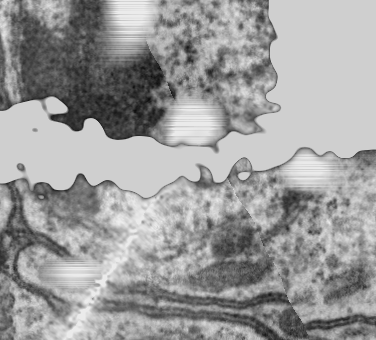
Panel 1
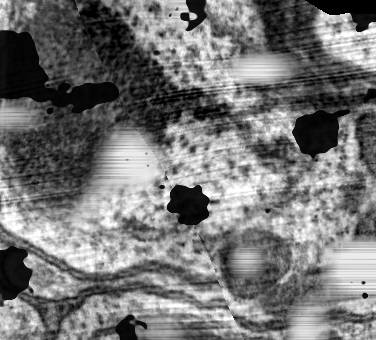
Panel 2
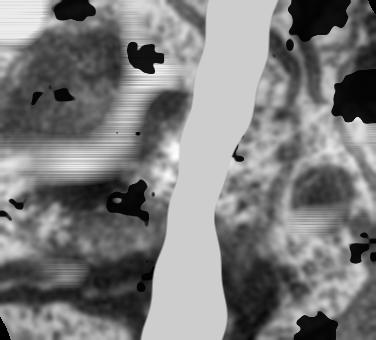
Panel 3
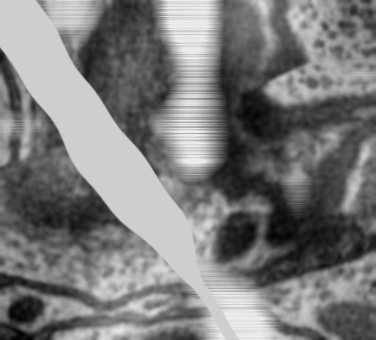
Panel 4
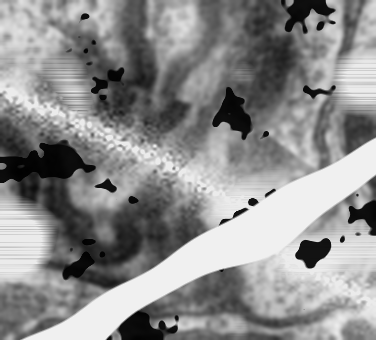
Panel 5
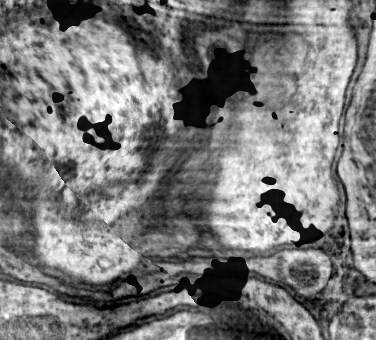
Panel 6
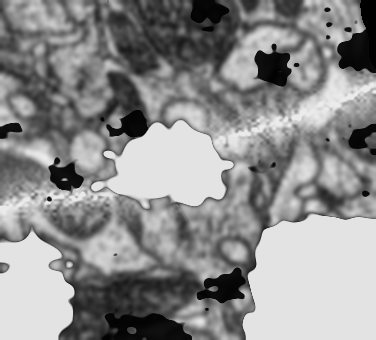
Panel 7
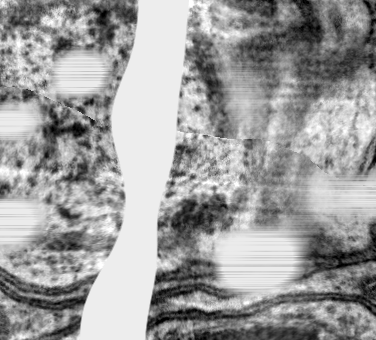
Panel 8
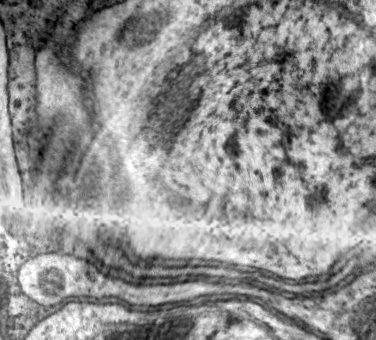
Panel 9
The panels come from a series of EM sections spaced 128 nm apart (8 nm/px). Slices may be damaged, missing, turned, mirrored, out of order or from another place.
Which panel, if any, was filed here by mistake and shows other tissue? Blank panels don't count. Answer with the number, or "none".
7

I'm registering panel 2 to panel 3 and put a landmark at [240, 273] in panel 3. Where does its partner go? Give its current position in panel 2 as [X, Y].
[288, 150]

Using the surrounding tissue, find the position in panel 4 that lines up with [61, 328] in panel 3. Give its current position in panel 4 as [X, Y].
[333, 1]

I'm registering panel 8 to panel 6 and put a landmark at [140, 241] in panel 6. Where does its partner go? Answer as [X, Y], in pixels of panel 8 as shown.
[203, 265]

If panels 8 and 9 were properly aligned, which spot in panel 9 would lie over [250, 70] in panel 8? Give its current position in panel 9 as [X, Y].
[150, 90]

